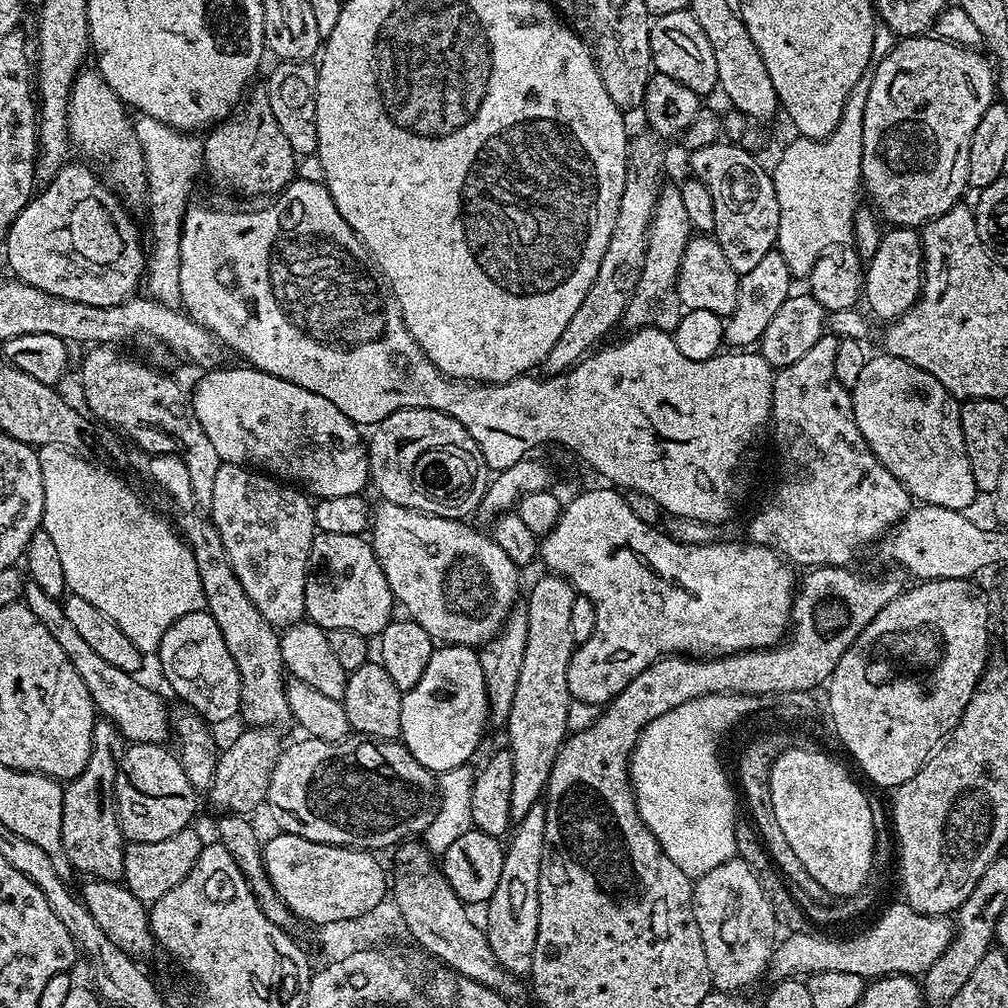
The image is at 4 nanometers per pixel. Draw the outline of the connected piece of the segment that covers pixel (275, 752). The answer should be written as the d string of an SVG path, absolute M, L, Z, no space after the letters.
M249 727L243 730L244 732L225 751L221 751L208 798L218 812L248 816L267 801L270 774L284 746L283 743L280 744L275 729Z

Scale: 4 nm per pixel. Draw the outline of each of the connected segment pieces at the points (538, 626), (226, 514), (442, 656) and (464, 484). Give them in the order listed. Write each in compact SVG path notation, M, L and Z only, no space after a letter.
M544 574L541 580L533 582L532 589L528 592L528 604L526 603L524 608L526 654L522 654L522 674L518 674L518 690L514 690L514 706L510 706L506 725L506 731L508 731L506 748L512 754L514 766L514 783L510 786L510 814L516 822L526 818L526 814L530 814L532 807L541 803L548 786L550 770L570 732L568 715L572 712L574 701L568 692L566 674L570 670L572 654L578 647L574 633L570 631L570 614L576 595L578 595L577 589L571 582L555 574Z
M222 462L218 466L218 474L214 476L214 494L210 505L210 519L212 525L218 530L218 534L222 534L222 546L226 546L226 556L230 558L230 566L234 566L234 574L238 574L238 582L242 584L242 590L246 590L246 598L250 598L250 602L254 602L254 606L258 606L258 614L262 614L262 618L266 618L266 622L270 622L273 626L301 623L306 616L304 607L306 606L306 578L308 577L310 546L314 542L318 531L316 519L314 518L313 501L299 487L289 486L287 483L265 474L263 471L242 464Z
M444 644L432 653L422 678L402 695L400 736L409 754L427 772L463 769L476 752L484 727L489 727L488 690L480 653L466 644Z
M403 408L390 414L371 429L372 440L367 441L368 475L371 487L380 491L381 501L389 500L398 506L434 514L438 518L464 520L471 517L482 498L488 493L490 469L482 458L482 450L466 434L466 430L447 412L429 408Z

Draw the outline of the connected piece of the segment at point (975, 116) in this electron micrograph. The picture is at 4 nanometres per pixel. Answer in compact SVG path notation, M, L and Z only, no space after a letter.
M932 34L897 39L895 46L871 69L862 118L860 174L863 191L868 191L872 199L871 207L885 221L888 219L889 225L919 229L961 203L960 195L968 188L966 161L970 138L995 96L994 68L983 51L963 48Z

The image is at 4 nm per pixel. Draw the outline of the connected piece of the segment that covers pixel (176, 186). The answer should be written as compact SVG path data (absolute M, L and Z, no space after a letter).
M137 115L134 120L134 127L146 162L148 174L146 209L149 210L148 218L152 222L152 248L150 244L150 253L146 262L147 295L167 308L180 308L185 290L182 286L182 226L194 200L192 191L196 188L196 179L202 176L204 142L199 135L180 132L176 128L166 126L166 122L158 122L158 118L153 116Z

